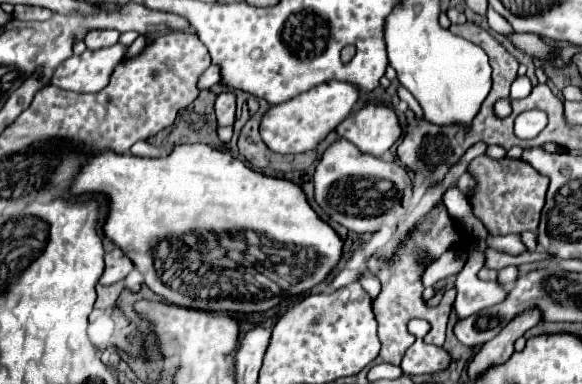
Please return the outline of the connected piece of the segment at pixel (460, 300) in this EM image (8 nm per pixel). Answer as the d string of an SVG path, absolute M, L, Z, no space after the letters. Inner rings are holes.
M473 252L455 280L457 298L453 310L459 320L477 314L487 306L493 306L493 302L503 300L503 294L507 294L507 290L497 282L483 282L477 278L478 263L485 263L483 252Z

